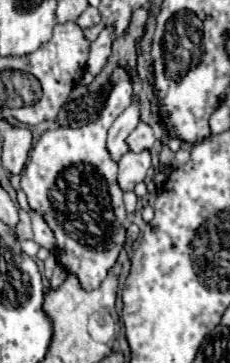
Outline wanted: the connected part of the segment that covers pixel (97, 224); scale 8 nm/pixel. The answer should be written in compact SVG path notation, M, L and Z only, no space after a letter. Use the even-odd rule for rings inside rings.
M123 67L111 73L111 91L97 121L79 129L51 129L33 145L25 171L21 173L21 189L29 205L43 215L57 239L61 265L75 273L83 289L95 289L115 265L125 243L127 213L123 207L123 191L117 185L117 161L107 151L107 129L119 113L131 103L131 79Z

